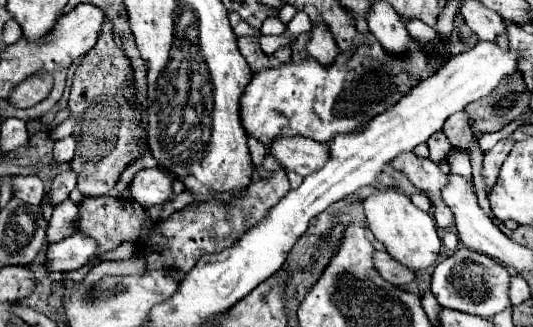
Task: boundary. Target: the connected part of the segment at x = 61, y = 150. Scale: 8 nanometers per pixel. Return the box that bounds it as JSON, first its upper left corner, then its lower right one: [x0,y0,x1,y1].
[53,136,77,164]

